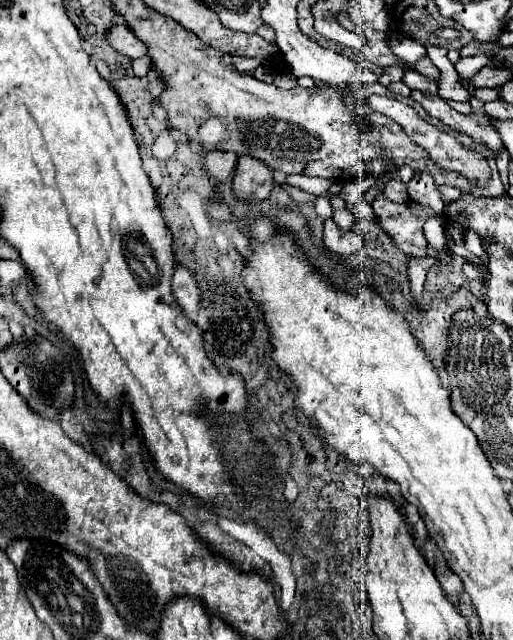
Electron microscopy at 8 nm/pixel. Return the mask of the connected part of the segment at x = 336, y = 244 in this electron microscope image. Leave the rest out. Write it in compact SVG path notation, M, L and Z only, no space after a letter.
M332 219L324 221L324 245L342 255L342 257L352 257L352 255L360 255L364 253L364 237L354 233L354 231L344 231L340 229Z

